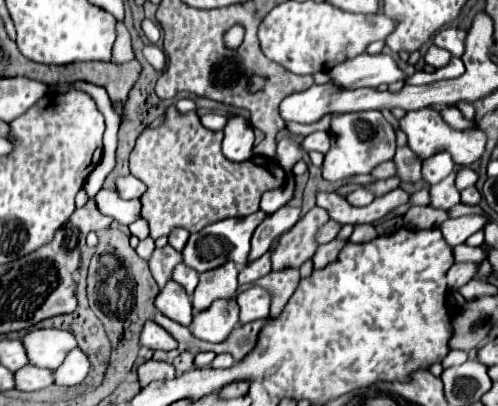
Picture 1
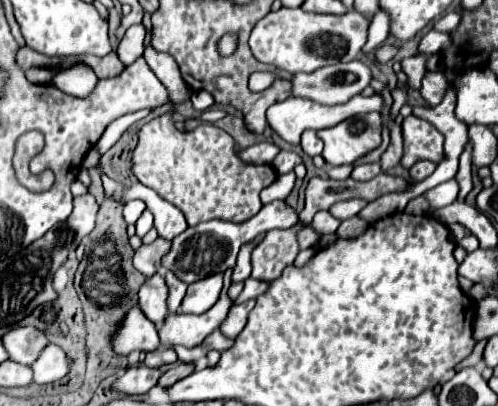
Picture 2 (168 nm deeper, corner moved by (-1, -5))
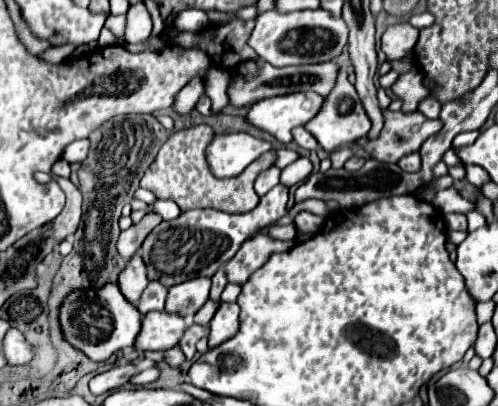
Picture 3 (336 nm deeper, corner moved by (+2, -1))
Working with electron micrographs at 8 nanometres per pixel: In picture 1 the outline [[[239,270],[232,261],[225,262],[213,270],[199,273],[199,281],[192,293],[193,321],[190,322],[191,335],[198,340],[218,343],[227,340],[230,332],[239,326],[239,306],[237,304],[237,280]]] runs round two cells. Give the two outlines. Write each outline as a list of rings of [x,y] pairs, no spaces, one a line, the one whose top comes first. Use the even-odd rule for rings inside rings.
[[[232,261],[225,262],[213,270],[199,273],[199,281],[192,293],[193,313],[207,310],[214,301],[237,297],[239,270]]]
[[[235,297],[214,301],[202,312],[193,313],[191,335],[198,340],[218,343],[227,340],[230,332],[239,326],[239,306]]]

